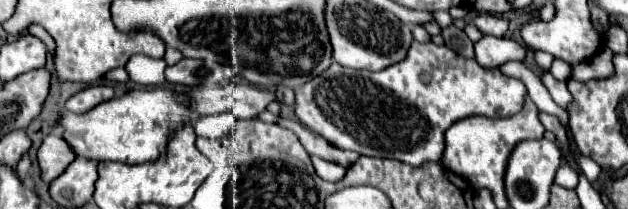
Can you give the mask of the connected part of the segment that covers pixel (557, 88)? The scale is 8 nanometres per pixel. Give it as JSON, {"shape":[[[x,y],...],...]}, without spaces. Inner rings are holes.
{"shape":[[[542,73],[542,83],[546,85],[546,89],[548,89],[548,93],[552,95],[552,99],[554,99],[554,103],[556,105],[560,105],[560,107],[568,107],[570,103],[572,103],[572,95],[570,95],[570,91],[566,89],[566,83],[564,81],[558,81],[558,79],[554,79],[550,73]]]}

